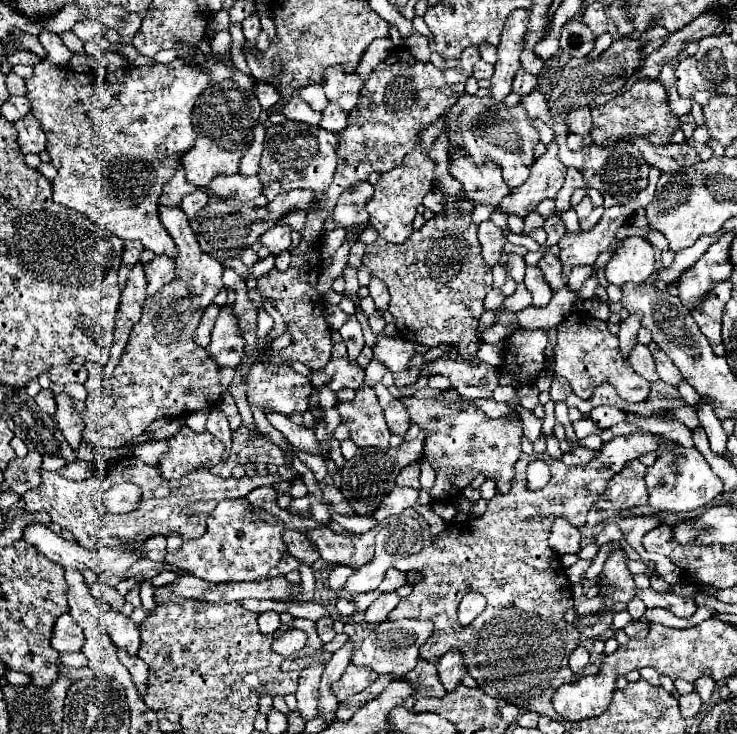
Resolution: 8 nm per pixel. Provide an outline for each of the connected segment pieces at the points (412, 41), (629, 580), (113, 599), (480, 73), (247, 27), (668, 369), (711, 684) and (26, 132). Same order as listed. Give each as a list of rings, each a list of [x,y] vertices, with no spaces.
[[[413,30],[413,34],[405,38],[405,46],[409,48],[409,52],[419,62],[429,62],[429,42],[427,42],[427,38],[423,34],[419,34],[417,30]]]
[[[615,548],[611,556],[605,560],[605,566],[599,578],[599,586],[617,586],[615,594],[607,594],[607,598],[617,600],[617,602],[629,602],[635,592],[633,574],[627,570],[623,556],[625,552],[621,548]]]
[[[97,582],[97,584],[91,584],[91,586],[89,586],[89,590],[91,590],[91,594],[93,594],[93,596],[107,600],[113,612],[121,612],[121,608],[123,608],[123,604],[125,604],[125,598],[123,598],[115,588],[105,586],[105,584]]]
[[[479,60],[473,68],[472,75],[477,78],[477,80],[483,80],[483,78],[491,78],[493,76],[493,66],[487,64],[485,60]]]
[[[251,14],[249,18],[245,18],[243,20],[243,34],[245,34],[245,38],[249,40],[249,42],[253,42],[257,36],[259,36],[259,32],[261,32],[261,28],[259,28],[259,18],[257,18],[257,14]]]
[[[649,344],[649,348],[653,350],[653,356],[655,356],[655,364],[657,364],[657,372],[661,376],[663,382],[671,384],[671,386],[679,386],[683,382],[683,376],[681,372],[677,370],[677,366],[667,358],[667,354],[659,352],[655,344]]]
[[[701,676],[697,682],[695,682],[695,692],[701,696],[703,702],[709,702],[709,698],[713,696],[717,684],[713,678],[707,678],[707,676]]]
[[[31,112],[21,120],[17,120],[15,128],[19,132],[19,146],[23,154],[29,154],[29,152],[41,154],[45,150],[47,136],[43,134],[43,128],[39,128],[39,122],[35,122],[35,116]]]

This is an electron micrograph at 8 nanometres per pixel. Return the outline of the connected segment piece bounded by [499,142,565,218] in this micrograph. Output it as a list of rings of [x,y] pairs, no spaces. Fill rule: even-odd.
[[[555,142],[547,146],[545,154],[533,162],[527,182],[503,198],[499,210],[505,214],[519,214],[523,218],[533,212],[541,200],[557,196],[565,180],[565,166],[559,162],[557,150],[559,144]]]

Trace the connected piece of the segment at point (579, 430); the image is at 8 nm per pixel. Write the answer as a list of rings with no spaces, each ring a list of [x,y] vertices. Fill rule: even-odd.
[[[577,420],[573,422],[573,430],[579,438],[585,438],[585,436],[591,436],[591,434],[599,434],[601,430],[593,424],[593,420]]]

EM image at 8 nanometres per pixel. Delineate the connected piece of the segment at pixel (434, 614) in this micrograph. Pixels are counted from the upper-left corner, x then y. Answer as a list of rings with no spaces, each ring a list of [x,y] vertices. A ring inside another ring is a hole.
[[[635,430],[629,436],[615,436],[601,446],[599,458],[587,466],[573,468],[567,468],[561,460],[553,460],[547,452],[521,454],[515,462],[515,478],[509,494],[495,494],[501,498],[491,498],[487,502],[489,510],[483,516],[473,522],[447,526],[433,540],[427,522],[415,510],[387,518],[388,523],[381,530],[397,526],[397,540],[401,540],[401,558],[395,562],[395,568],[423,574],[423,580],[415,584],[409,596],[401,598],[387,620],[431,620],[433,634],[419,648],[421,658],[435,662],[437,656],[457,648],[463,652],[469,676],[477,680],[483,692],[519,708],[557,718],[551,696],[557,686],[578,679],[569,670],[567,660],[579,644],[579,632],[563,620],[563,612],[573,606],[573,598],[559,554],[551,554],[547,542],[553,518],[567,516],[571,524],[583,526],[591,504],[605,492],[607,482],[627,460],[655,452],[657,442],[659,438],[655,434],[643,430]],[[531,460],[545,460],[551,466],[549,484],[537,492],[525,488],[525,468]],[[417,530],[421,530],[419,552]],[[467,592],[483,594],[487,608],[477,616],[477,622],[463,628],[457,622],[457,606]]]

